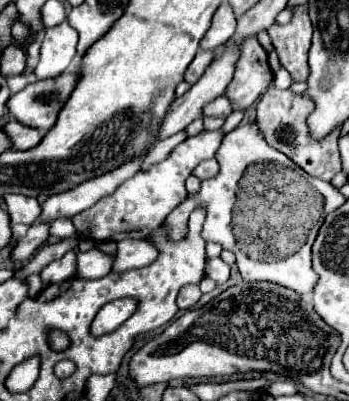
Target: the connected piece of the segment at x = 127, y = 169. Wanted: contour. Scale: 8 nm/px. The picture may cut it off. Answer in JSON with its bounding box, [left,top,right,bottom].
[42,158,142,222]

